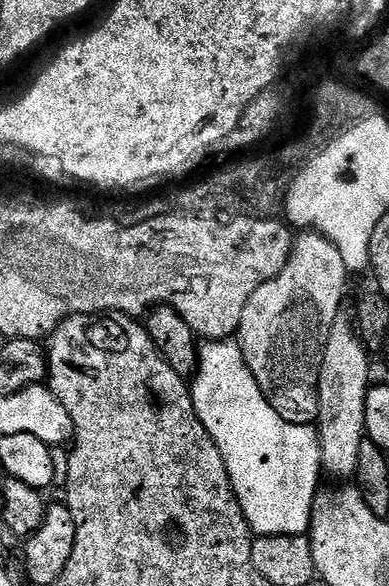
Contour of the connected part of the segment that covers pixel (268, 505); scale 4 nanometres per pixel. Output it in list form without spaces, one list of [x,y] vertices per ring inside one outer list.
[[[233,339],[200,344],[191,394],[199,421],[220,449],[223,465],[227,465],[250,532],[254,536],[305,535],[313,522],[313,503],[323,480],[316,426],[288,423],[271,409],[259,381],[247,369],[240,345]]]

